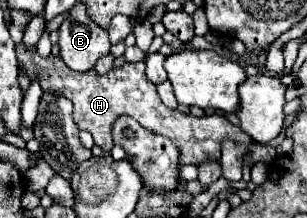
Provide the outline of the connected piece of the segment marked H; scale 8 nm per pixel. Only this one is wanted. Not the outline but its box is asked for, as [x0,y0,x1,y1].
[16,44,254,166]

